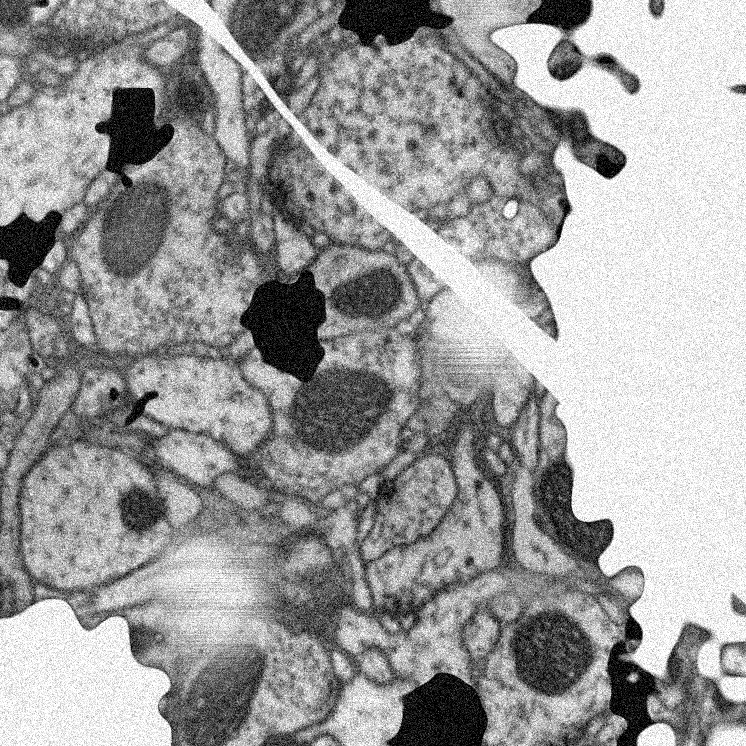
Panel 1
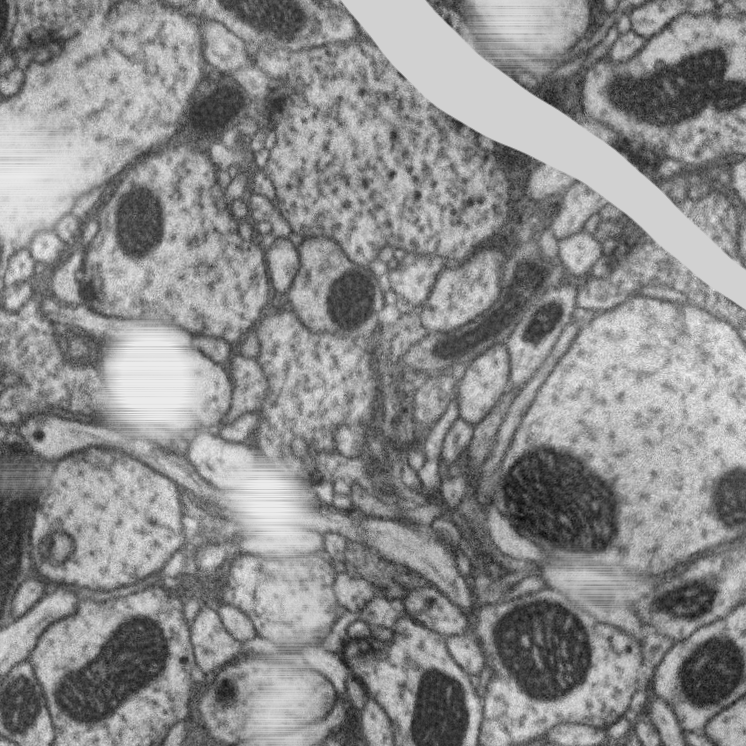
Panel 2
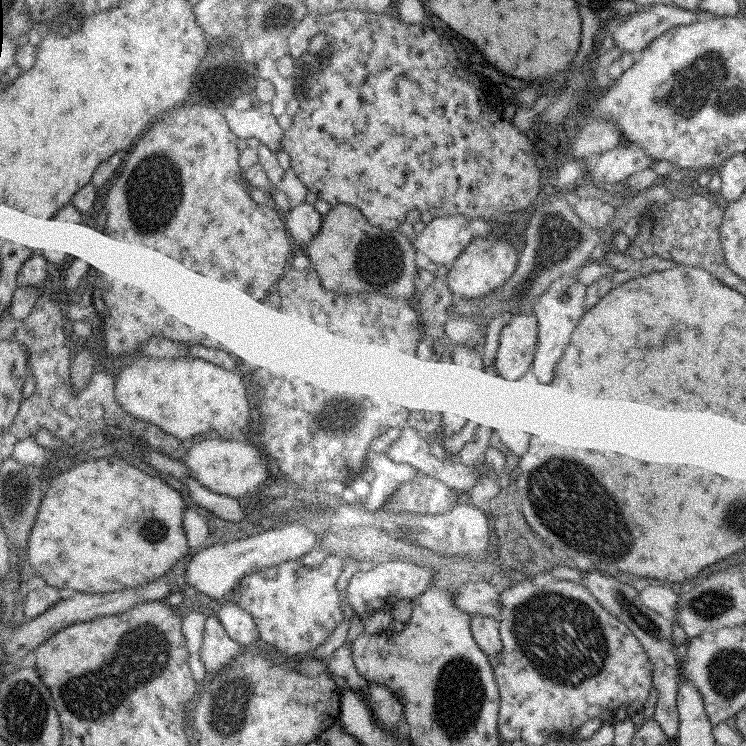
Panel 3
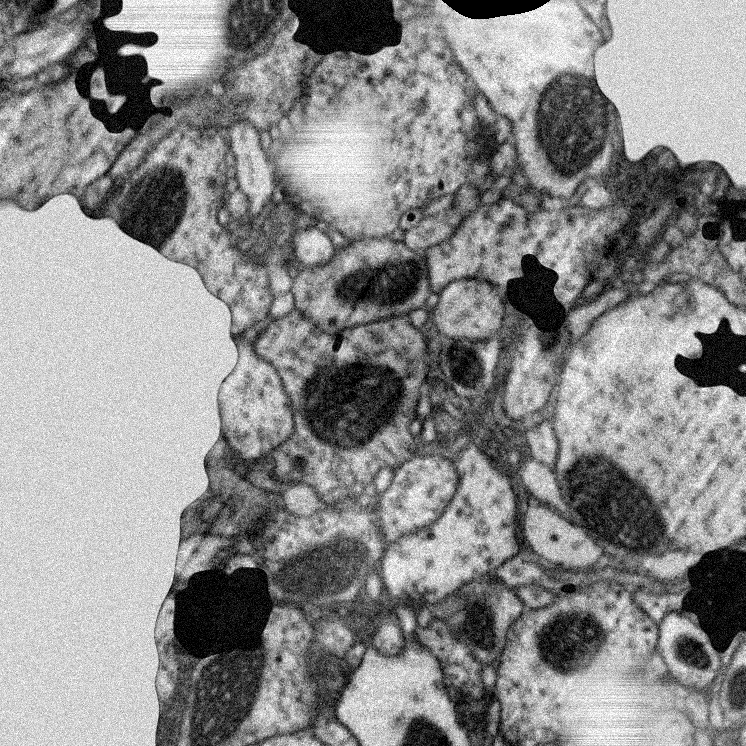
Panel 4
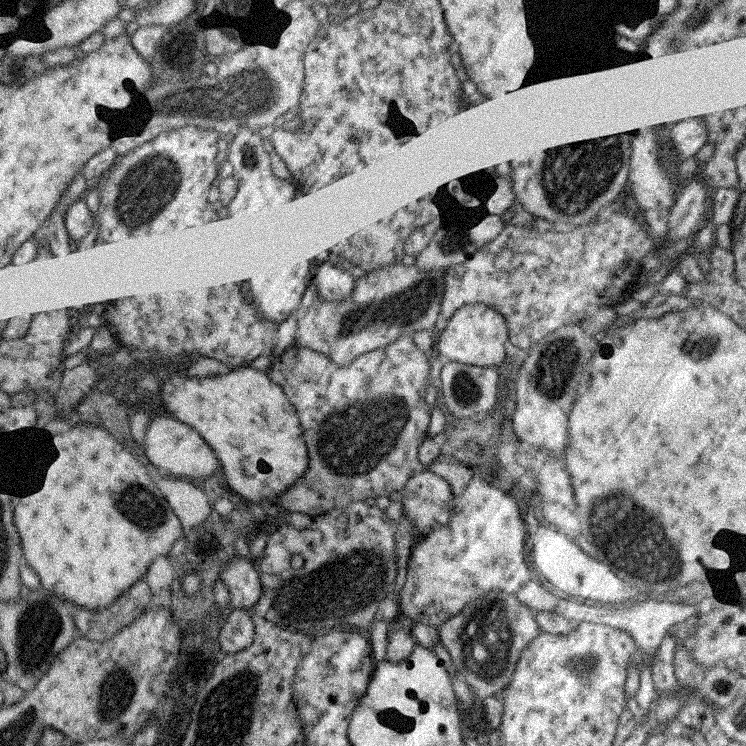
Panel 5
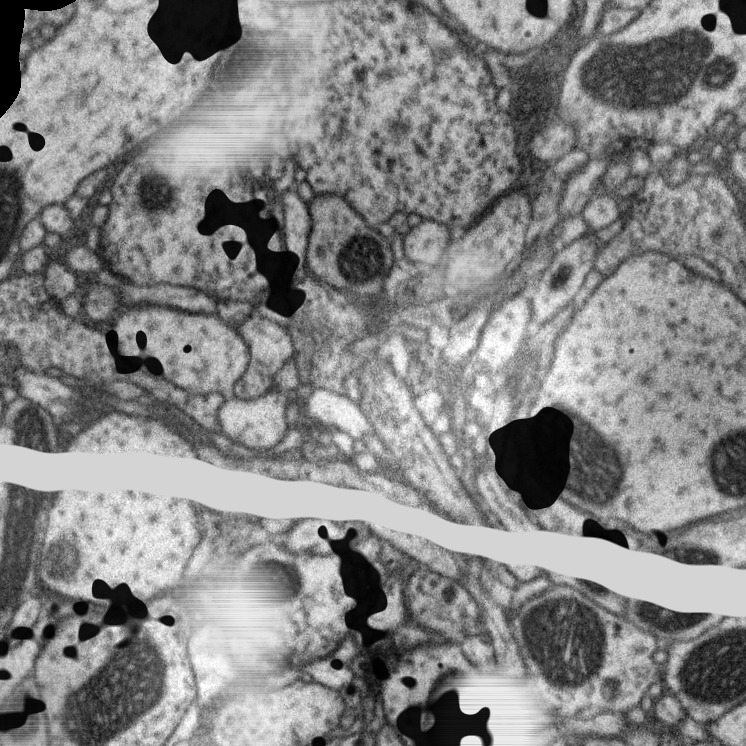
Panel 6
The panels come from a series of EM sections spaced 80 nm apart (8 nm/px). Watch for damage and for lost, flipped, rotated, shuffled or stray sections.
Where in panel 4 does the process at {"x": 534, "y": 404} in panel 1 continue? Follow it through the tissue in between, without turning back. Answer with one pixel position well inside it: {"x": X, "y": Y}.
{"x": 542, "y": 442}

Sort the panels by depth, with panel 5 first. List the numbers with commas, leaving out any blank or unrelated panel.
5, 4, 1, 3, 2, 6

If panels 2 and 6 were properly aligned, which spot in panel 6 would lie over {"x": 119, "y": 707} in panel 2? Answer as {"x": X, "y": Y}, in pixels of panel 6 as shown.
{"x": 122, "y": 728}

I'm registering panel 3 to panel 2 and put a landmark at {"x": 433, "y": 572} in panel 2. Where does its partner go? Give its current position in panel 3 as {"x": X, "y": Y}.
{"x": 455, "y": 558}

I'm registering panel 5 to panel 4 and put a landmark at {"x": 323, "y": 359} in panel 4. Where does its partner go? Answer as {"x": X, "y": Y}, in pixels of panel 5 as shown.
{"x": 332, "y": 389}

